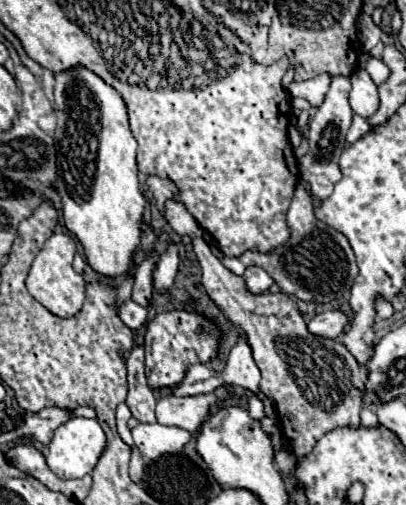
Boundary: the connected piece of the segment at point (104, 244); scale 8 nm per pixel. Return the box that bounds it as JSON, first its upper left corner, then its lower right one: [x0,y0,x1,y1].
[54,68,146,278]

